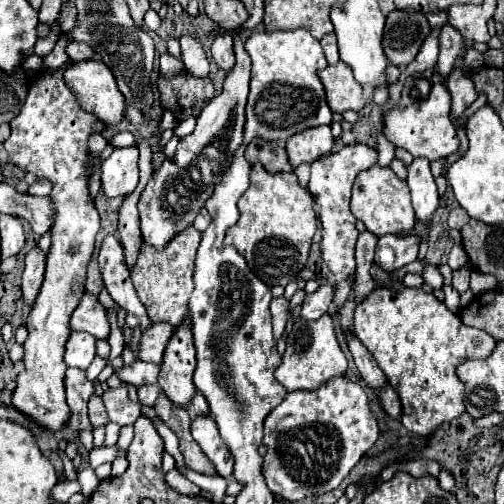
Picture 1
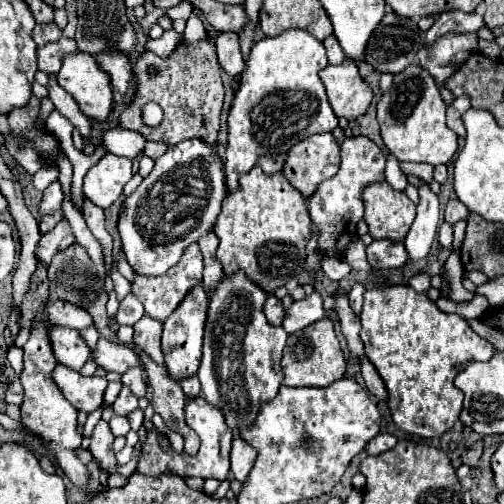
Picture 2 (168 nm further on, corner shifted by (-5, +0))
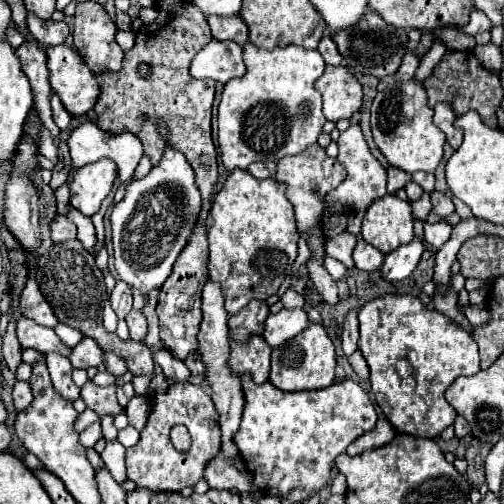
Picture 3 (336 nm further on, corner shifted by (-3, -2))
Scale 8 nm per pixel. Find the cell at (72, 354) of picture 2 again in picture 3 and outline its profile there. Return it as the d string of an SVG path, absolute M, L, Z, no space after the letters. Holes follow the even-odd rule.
M20 315L16 319L16 333L18 333L18 341L24 349L32 347L44 355L46 353L60 353L62 357L68 357L68 353L72 353L72 349L60 341L60 337L56 335L54 329L42 327L28 317Z

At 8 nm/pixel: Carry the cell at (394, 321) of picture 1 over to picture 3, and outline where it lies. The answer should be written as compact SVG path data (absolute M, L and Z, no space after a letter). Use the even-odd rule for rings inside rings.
M384 295L366 301L360 307L358 319L360 319L358 349L362 351L370 367L370 385L380 409L384 411L384 415L388 417L388 421L396 431L414 437L436 439L456 419L456 411L452 409L452 405L448 405L444 397L446 389L460 375L474 375L480 371L480 355L474 337L446 315L430 311L414 295Z

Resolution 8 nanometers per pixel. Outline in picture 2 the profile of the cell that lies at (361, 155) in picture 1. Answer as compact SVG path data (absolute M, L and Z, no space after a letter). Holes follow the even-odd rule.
M364 135L348 137L342 147L342 163L340 171L322 183L318 191L308 199L308 211L312 221L320 227L320 251L328 257L338 257L350 241L356 239L356 223L364 215L364 203L362 203L362 191L364 185L380 183L384 181L384 167L386 167L386 155Z

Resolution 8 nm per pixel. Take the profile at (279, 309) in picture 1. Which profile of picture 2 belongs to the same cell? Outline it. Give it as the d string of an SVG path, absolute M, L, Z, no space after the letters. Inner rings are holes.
M268 295L266 303L264 303L264 315L268 319L270 325L282 325L282 315L284 315L284 309L282 309L282 303L280 299L276 299L276 295Z

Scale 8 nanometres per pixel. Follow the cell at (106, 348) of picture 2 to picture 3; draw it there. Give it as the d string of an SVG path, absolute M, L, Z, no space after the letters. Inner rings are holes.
M86 337L86 339L82 339L80 345L76 345L72 349L70 363L72 363L72 367L78 367L78 369L104 365L104 351L96 345L96 341Z

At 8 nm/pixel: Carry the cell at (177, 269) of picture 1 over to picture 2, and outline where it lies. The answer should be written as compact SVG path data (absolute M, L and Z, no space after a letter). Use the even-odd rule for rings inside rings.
M194 243L194 247L186 249L186 255L182 255L182 259L170 267L170 271L166 271L166 275L158 275L158 277L142 277L136 275L136 281L132 285L132 293L142 301L146 315L158 321L164 321L170 311L174 311L174 307L178 307L180 299L184 299L186 291L190 291L190 287L198 285L198 281L202 281L202 253L198 251L198 245Z

